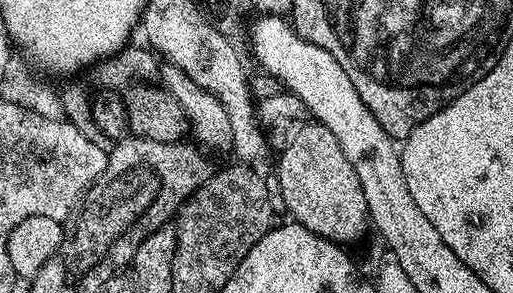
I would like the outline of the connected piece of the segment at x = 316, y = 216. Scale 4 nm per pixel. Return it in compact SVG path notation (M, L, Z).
M315 121L305 122L292 132L283 150L279 152L280 176L278 182L284 198L284 211L295 222L301 223L310 233L332 243L349 245L356 243L367 231L370 231L370 218L366 195L362 193L362 185L358 181L358 173L354 173L354 165L346 161L346 153L342 153L342 145L338 145L338 137L326 129L326 125Z

